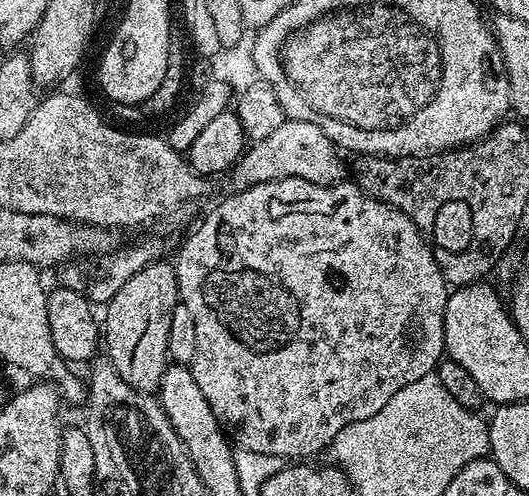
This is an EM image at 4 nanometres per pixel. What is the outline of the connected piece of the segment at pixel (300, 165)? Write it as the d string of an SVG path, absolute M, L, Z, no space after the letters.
M285 120L283 127L279 127L267 139L252 142L241 154L240 161L233 166L231 178L238 190L258 185L264 181L278 181L288 177L307 179L311 183L320 185L336 185L346 176L347 165L337 158L338 146L334 138L329 137L312 121Z

